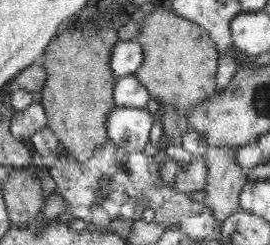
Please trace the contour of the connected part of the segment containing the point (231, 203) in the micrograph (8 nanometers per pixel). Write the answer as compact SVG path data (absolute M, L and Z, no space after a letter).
M209 147L205 151L208 178L203 203L222 224L240 207L239 197L248 177L235 159L235 149Z

